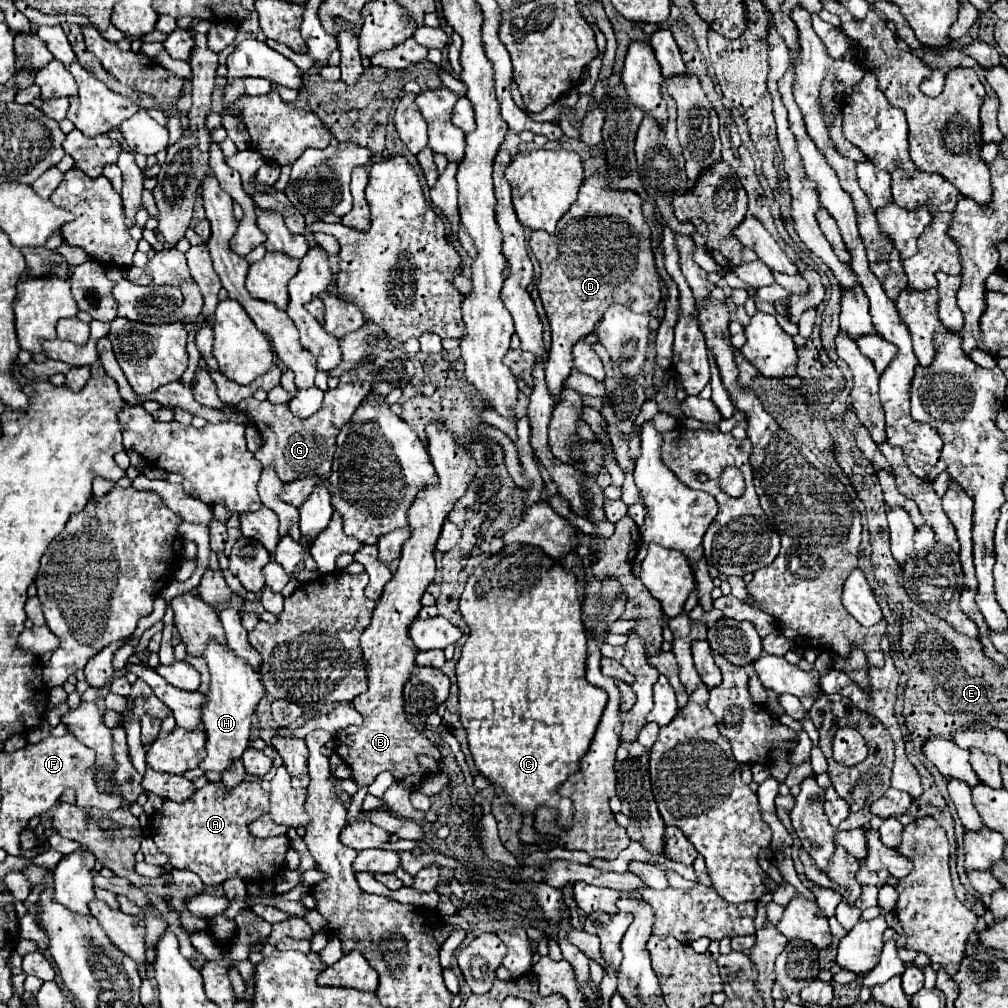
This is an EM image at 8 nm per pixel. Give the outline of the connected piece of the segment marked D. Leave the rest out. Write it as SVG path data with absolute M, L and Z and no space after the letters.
M592 175L582 183L578 199L558 221L554 235L532 233L530 249L542 267L538 291L552 327L546 385L556 401L574 367L570 365L574 343L594 331L608 305L620 303L636 313L650 313L658 305L660 277L654 269L650 241L652 233L642 215L640 195L608 189L608 179L602 175Z

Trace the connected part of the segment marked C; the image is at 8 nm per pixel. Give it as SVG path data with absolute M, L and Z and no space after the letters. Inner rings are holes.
M514 543L514 545L506 545L502 551L492 553L486 561L482 561L474 569L474 573L468 577L466 589L460 597L460 613L470 629L470 635L462 647L462 657L456 665L456 675L458 675L458 689L460 689L460 721L468 733L468 743L470 743L470 753L474 757L474 763L476 763L478 771L492 785L502 787L508 793L514 807L520 809L522 815L534 817L534 811L538 807L554 807L560 811L558 825L562 825L562 827L570 827L570 823L572 823L572 801L560 797L556 789L558 789L558 785L562 785L566 781L568 775L578 771L578 761L588 751L592 737L596 733L598 721L600 721L602 711L608 701L608 697L606 697L606 693L602 693L602 689L598 689L586 681L586 629L582 623L582 611L580 611L582 603L580 603L577 583L578 579L574 577L574 573L562 569L562 563L552 559L550 555L542 553L542 549L538 549L534 545Z

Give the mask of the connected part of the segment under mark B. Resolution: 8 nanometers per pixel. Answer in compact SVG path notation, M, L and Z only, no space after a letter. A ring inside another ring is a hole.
M440 419L428 423L426 441L428 441L430 461L438 475L438 483L420 489L418 497L410 505L408 527L412 535L402 545L402 557L398 569L392 581L384 587L384 593L374 609L372 623L366 627L360 639L366 661L368 691L358 695L352 701L352 705L364 715L364 723L358 727L346 727L338 731L338 735L334 735L334 745L336 745L334 751L352 769L352 779L358 785L370 785L382 771L390 771L396 783L402 783L406 789L414 791L428 775L428 771L420 767L418 757L426 755L436 759L438 771L442 761L442 755L434 747L434 743L410 723L404 711L402 687L416 667L414 663L416 651L408 635L408 625L418 617L418 611L422 609L420 597L434 579L434 545L440 537L440 529L448 513L452 511L454 503L466 493L470 481L476 475L478 465L470 455L470 451L456 441L456 435L450 433Z

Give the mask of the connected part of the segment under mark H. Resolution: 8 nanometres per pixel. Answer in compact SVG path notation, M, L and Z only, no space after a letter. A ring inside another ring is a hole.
M216 641L206 647L204 659L208 661L212 681L210 695L206 695L208 703L202 711L202 721L206 725L206 759L200 763L200 769L224 773L232 761L240 759L246 751L250 743L250 719L258 701L266 695L266 689L244 659L236 657L228 647Z

